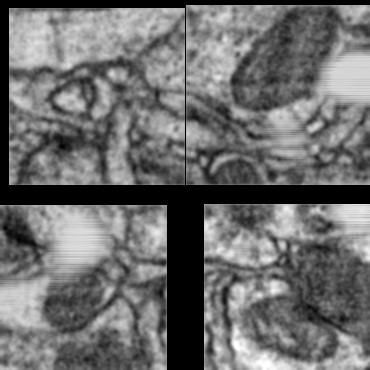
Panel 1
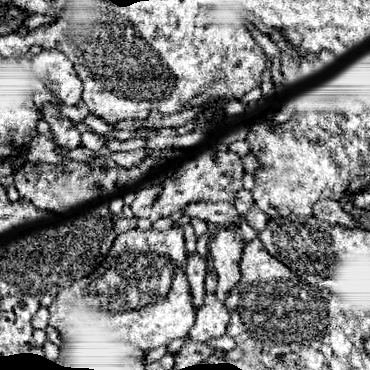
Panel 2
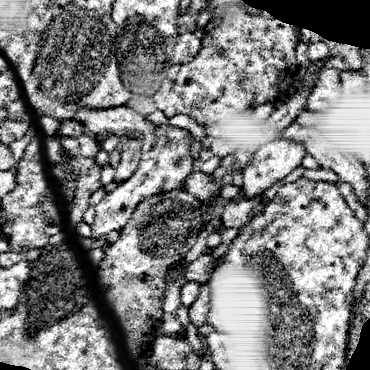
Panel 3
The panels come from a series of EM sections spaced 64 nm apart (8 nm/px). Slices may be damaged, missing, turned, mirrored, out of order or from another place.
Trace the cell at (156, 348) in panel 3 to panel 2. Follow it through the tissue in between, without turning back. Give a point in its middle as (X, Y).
(66, 137)

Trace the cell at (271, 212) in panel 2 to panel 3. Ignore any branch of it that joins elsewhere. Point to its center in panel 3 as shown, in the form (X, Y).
(247, 60)

